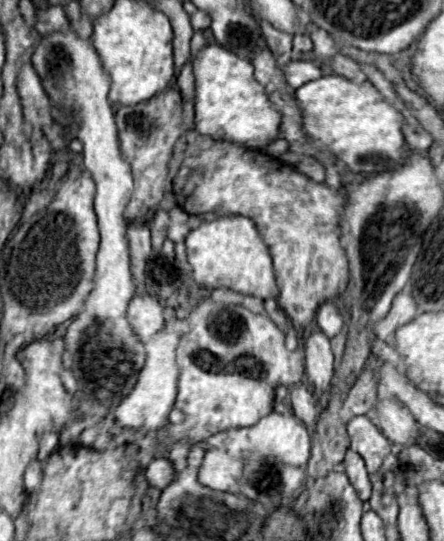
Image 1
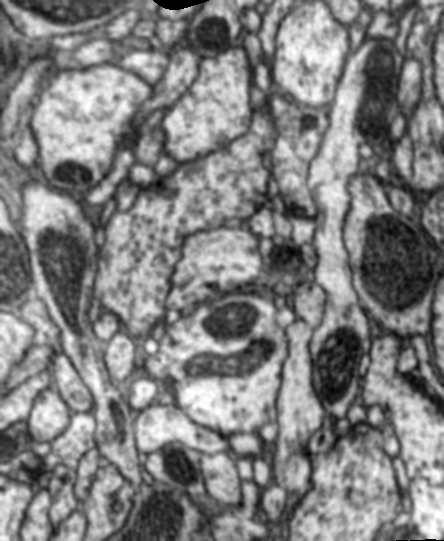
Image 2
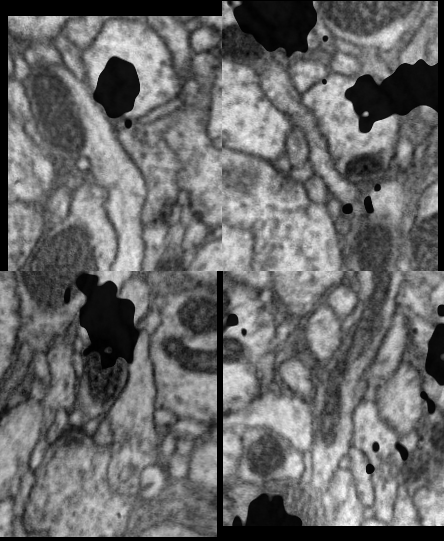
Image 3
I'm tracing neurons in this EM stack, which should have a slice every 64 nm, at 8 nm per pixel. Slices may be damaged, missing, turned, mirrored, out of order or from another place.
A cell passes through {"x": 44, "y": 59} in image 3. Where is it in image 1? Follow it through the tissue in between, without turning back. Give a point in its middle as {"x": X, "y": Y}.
{"x": 50, "y": 18}

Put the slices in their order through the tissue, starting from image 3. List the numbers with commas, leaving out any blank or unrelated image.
3, 2, 1

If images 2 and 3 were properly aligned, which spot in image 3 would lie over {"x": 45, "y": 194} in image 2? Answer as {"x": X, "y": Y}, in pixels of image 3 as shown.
{"x": 387, "y": 183}

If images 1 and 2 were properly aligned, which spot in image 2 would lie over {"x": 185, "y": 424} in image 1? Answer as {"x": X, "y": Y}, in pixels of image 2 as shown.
{"x": 261, "y": 440}

